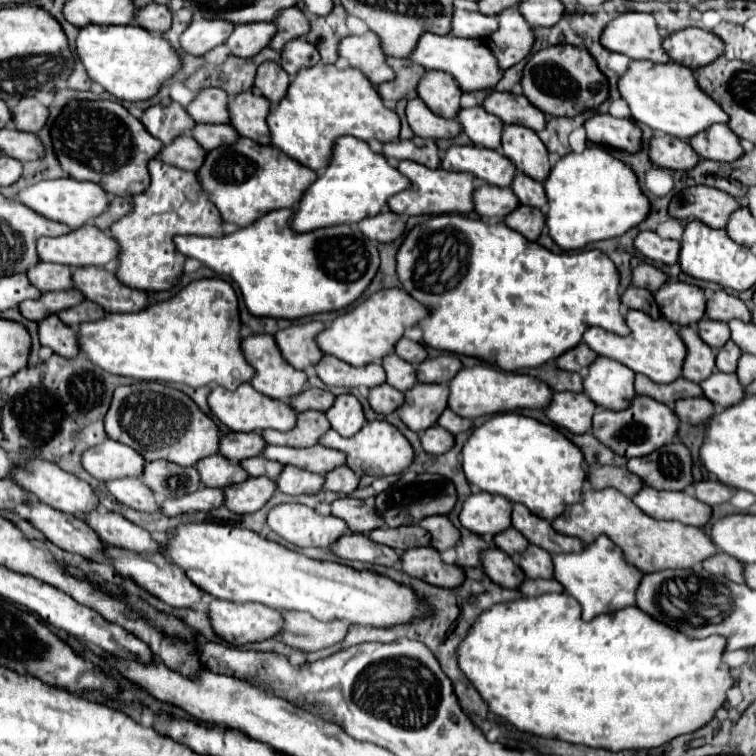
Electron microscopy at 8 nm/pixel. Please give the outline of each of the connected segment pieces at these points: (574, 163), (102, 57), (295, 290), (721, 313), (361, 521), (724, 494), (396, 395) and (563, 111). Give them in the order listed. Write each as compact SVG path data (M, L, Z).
M588 146L580 154L570 152L562 156L544 180L544 192L548 198L548 236L562 250L578 250L588 242L620 236L640 224L650 210L636 174L600 146Z
M88 24L80 28L76 36L76 56L80 58L86 74L92 82L98 82L106 92L118 100L138 102L152 98L164 80L168 80L180 66L178 54L168 40L150 34L136 24L100 26Z
M272 210L252 222L246 228L238 228L232 234L224 234L218 238L204 238L204 236L176 236L174 244L178 252L188 258L200 260L204 266L214 270L220 276L232 278L244 298L244 304L250 314L254 316L270 316L270 318L288 318L296 320L302 316L342 310L352 304L370 284L374 278L380 258L378 258L378 242L368 240L356 224L338 224L328 228L318 228L312 232L298 234L290 228L288 220L292 210Z
M722 288L716 290L712 294L712 298L706 302L706 316L710 320L720 320L720 322L728 322L732 318L738 318L742 322L750 322L748 306L740 298L728 294Z
M348 496L334 500L330 504L330 514L336 518L342 518L348 524L350 532L356 532L356 534L372 532L372 530L384 526L382 518L374 512L374 508L370 508L362 500L348 498Z
M702 480L702 482L696 482L694 488L696 488L696 498L700 502L706 502L708 506L716 506L716 504L728 502L732 498L732 494L736 492L734 488L724 486L718 480Z
M388 384L374 386L374 388L370 388L370 394L368 394L368 402L370 402L372 410L378 414L394 412L396 406L402 404L402 400L404 400L404 394Z
M556 44L538 50L530 56L522 74L522 94L536 104L538 110L550 116L576 116L584 110L598 108L608 96L608 80L598 70L594 58L576 46Z

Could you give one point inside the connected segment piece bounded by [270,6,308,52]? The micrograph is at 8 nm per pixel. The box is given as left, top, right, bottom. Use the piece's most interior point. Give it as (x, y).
(291, 23)

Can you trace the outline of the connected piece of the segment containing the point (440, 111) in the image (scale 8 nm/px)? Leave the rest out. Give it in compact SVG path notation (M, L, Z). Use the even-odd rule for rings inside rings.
M428 70L420 78L416 94L438 116L456 118L456 112L460 110L460 94L462 94L462 90L454 82L454 78L450 74L446 74L446 72Z

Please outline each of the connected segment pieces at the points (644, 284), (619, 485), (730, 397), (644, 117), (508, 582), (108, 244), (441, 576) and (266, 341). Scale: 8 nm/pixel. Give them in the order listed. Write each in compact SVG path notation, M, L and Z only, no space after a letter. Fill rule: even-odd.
M640 262L634 270L632 270L632 284L634 286L640 286L640 288L648 288L654 292L658 290L658 286L662 282L666 282L666 274L662 270L658 270L656 266L648 264L648 262Z
M594 466L588 472L588 482L594 490L616 488L628 498L632 498L636 494L636 490L640 490L644 486L644 482L640 478L636 478L636 474L632 474L624 466Z
M712 372L710 378L706 378L700 388L704 390L704 396L710 402L718 402L720 406L728 408L744 398L744 388L740 386L736 374L724 374L724 372Z
M632 60L628 70L618 78L618 90L620 96L628 102L634 120L676 138L688 140L692 134L698 134L700 130L706 130L716 122L728 122L724 110L698 88L694 72L688 66L672 60L666 64Z
M486 548L480 554L480 562L488 578L504 588L518 588L518 584L524 580L524 572L520 566L502 550L498 548Z
M84 224L64 236L36 240L36 252L42 262L66 266L104 266L118 256L118 242L94 224Z
M430 546L406 550L400 556L400 562L402 562L402 572L420 578L432 586L454 588L464 582L462 568L456 564L444 564L440 560L440 554Z
M252 334L242 338L242 352L246 362L254 368L250 380L252 388L276 398L288 400L300 394L306 386L306 374L294 370L276 348L274 336L270 334Z

